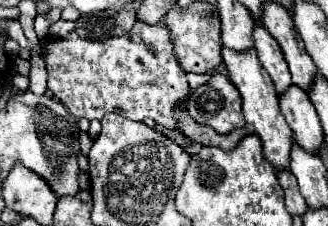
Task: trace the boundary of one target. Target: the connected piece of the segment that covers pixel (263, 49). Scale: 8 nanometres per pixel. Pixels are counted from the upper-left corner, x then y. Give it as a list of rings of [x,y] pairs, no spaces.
[[[255,26],[253,40],[255,40],[255,50],[259,54],[259,60],[263,68],[269,72],[277,94],[283,94],[291,86],[291,74],[279,44],[263,26]]]

